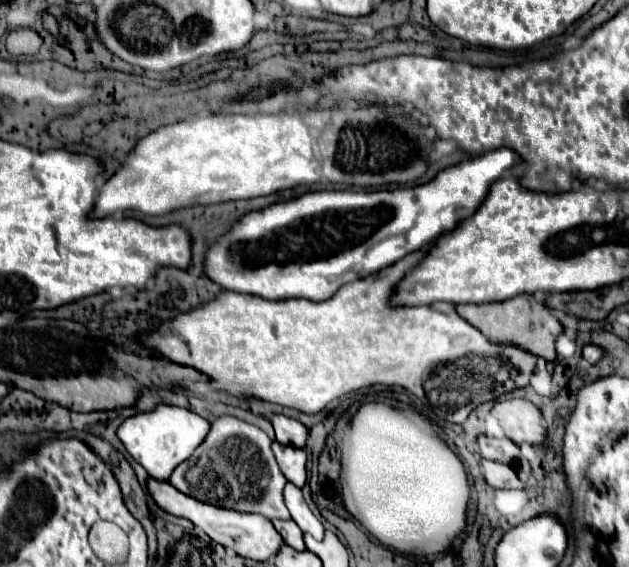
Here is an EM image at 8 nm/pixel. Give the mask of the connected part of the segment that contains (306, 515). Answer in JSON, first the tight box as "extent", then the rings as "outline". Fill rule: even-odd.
{"extent":[284,483,324,539],"outline":[[[286,483],[284,501],[286,501],[286,507],[288,507],[292,519],[296,521],[296,525],[298,525],[302,531],[314,535],[316,539],[322,539],[324,527],[322,527],[322,523],[312,515],[312,511],[308,509],[308,505],[306,505],[306,501],[304,501],[304,497],[302,497],[302,491],[300,491],[296,485]]]}

